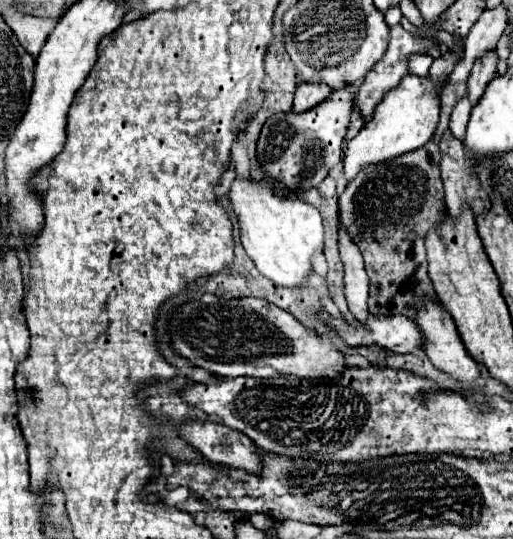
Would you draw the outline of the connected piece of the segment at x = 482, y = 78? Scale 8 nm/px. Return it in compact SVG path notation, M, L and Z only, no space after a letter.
M489 51L485 57L481 57L479 61L475 61L471 75L467 79L467 87L469 87L469 99L475 105L479 101L479 97L483 95L487 83L495 77L497 73L497 53Z

